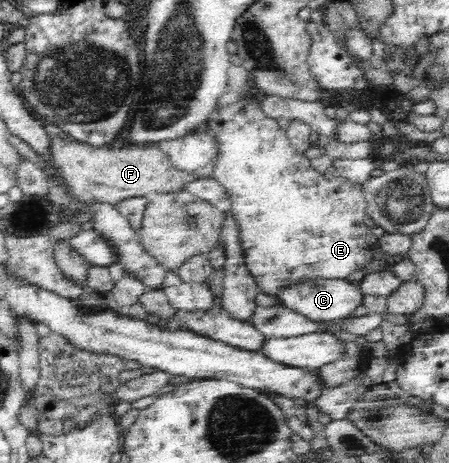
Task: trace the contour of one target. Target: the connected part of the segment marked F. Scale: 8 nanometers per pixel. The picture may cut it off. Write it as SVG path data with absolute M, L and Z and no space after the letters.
M51 137L51 155L59 176L69 188L71 196L85 204L98 202L119 204L131 197L147 194L181 192L199 177L176 169L170 162L163 145L131 145L123 148L93 147L76 142L71 137Z

